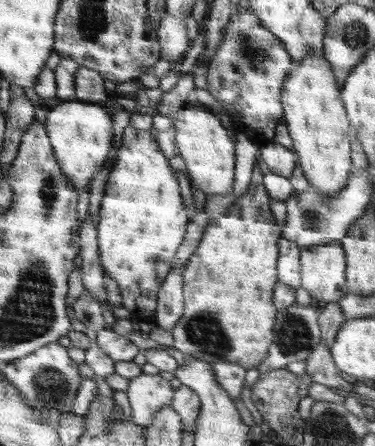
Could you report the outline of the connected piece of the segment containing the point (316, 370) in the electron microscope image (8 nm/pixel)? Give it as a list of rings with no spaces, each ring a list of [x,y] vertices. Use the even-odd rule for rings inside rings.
[[[322,341],[314,348],[310,358],[305,359],[304,362],[306,374],[309,374],[309,378],[315,383],[324,384],[330,388],[341,387],[349,391],[354,390],[349,382],[342,380],[338,375],[339,370],[332,358],[330,347]]]

